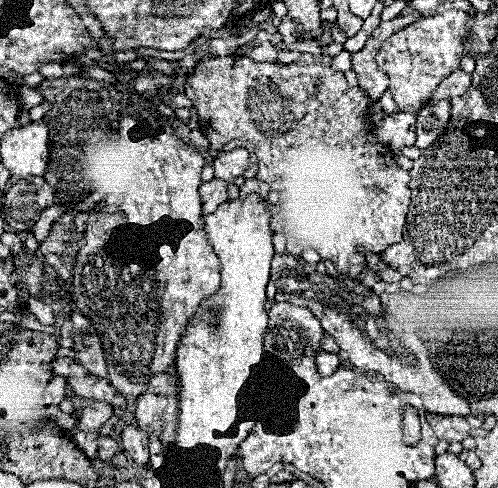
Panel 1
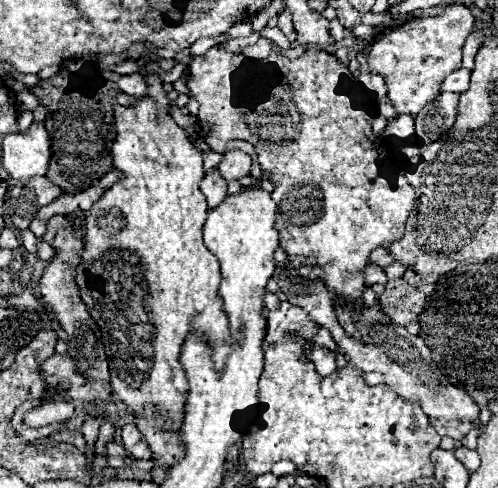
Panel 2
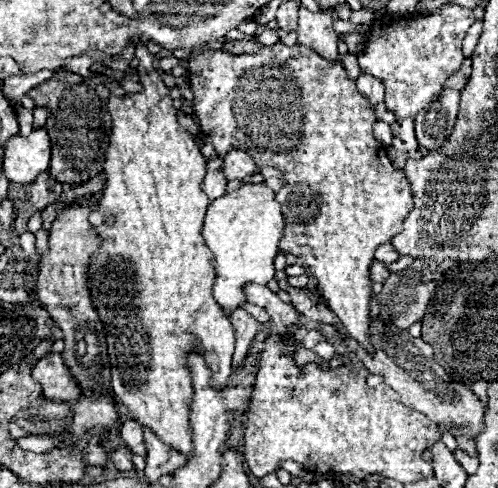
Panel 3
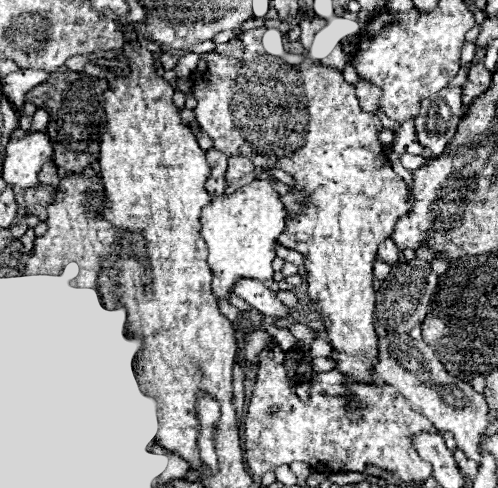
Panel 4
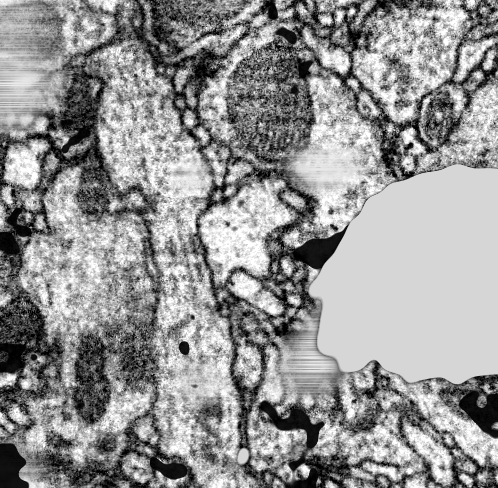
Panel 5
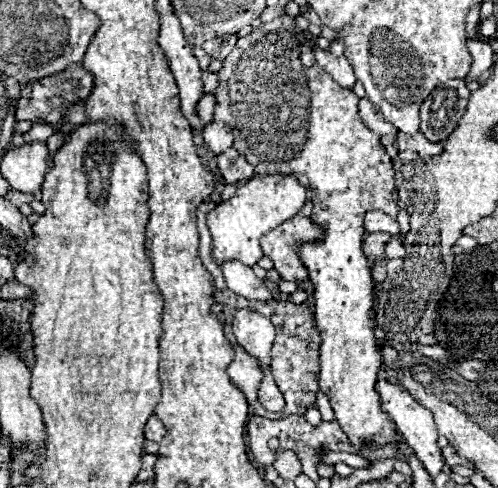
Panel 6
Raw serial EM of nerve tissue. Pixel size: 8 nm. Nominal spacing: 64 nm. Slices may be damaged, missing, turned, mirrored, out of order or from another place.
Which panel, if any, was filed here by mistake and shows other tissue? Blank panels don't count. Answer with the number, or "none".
none

